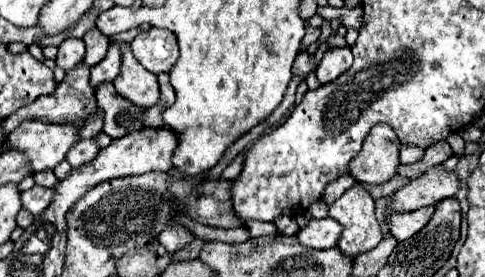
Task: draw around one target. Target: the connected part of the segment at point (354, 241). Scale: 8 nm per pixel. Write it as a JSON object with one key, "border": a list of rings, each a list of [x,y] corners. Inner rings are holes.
{"border":[[[362,184],[348,188],[330,206],[330,218],[344,226],[338,248],[348,256],[368,252],[382,240],[382,230],[374,214],[374,200]]]}

